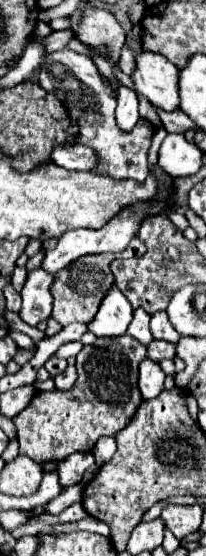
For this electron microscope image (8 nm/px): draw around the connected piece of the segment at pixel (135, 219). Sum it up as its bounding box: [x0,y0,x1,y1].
[43,204,147,274]

